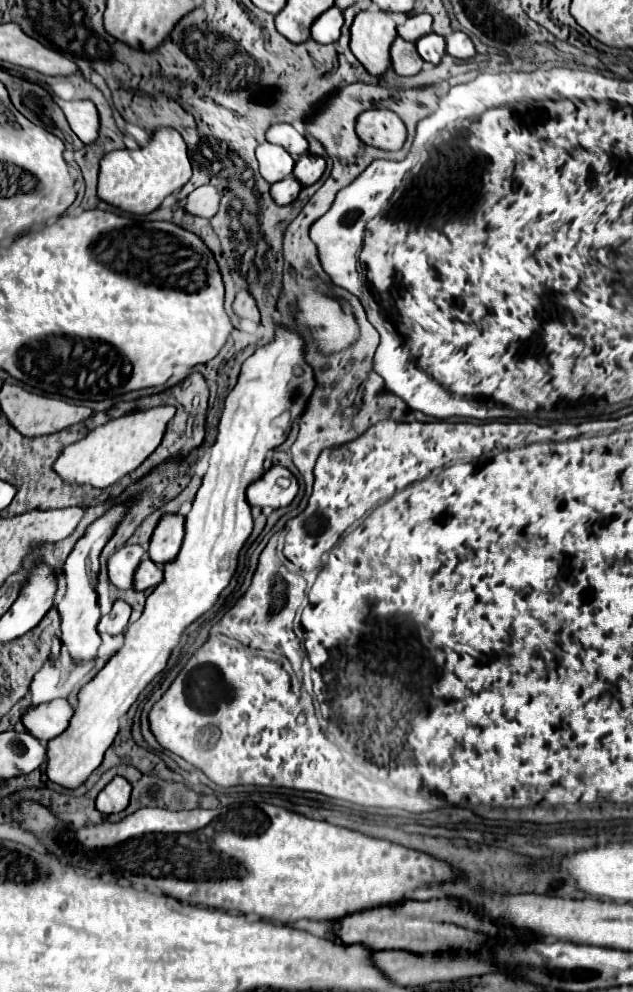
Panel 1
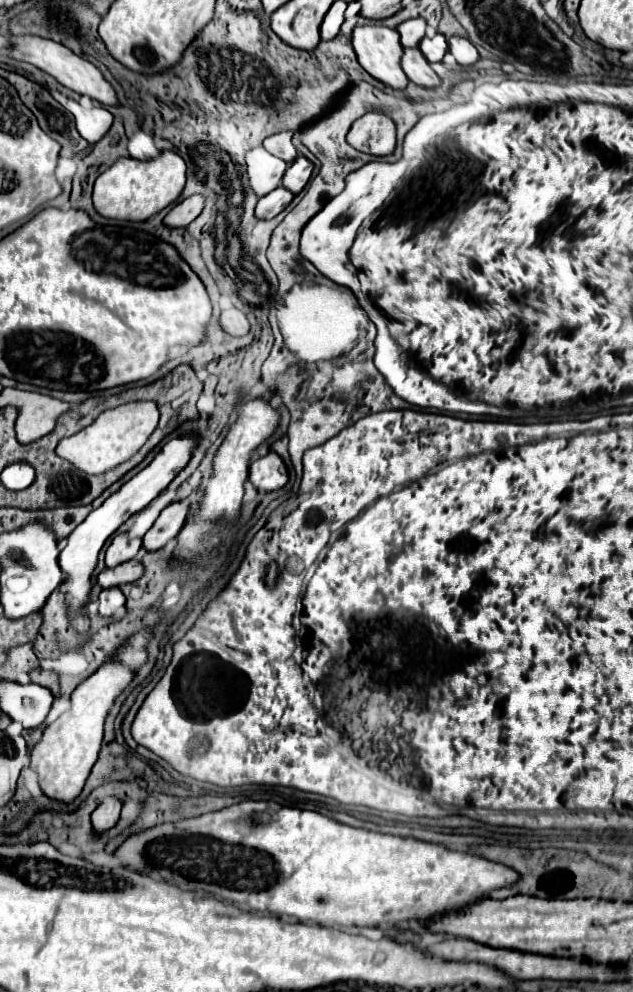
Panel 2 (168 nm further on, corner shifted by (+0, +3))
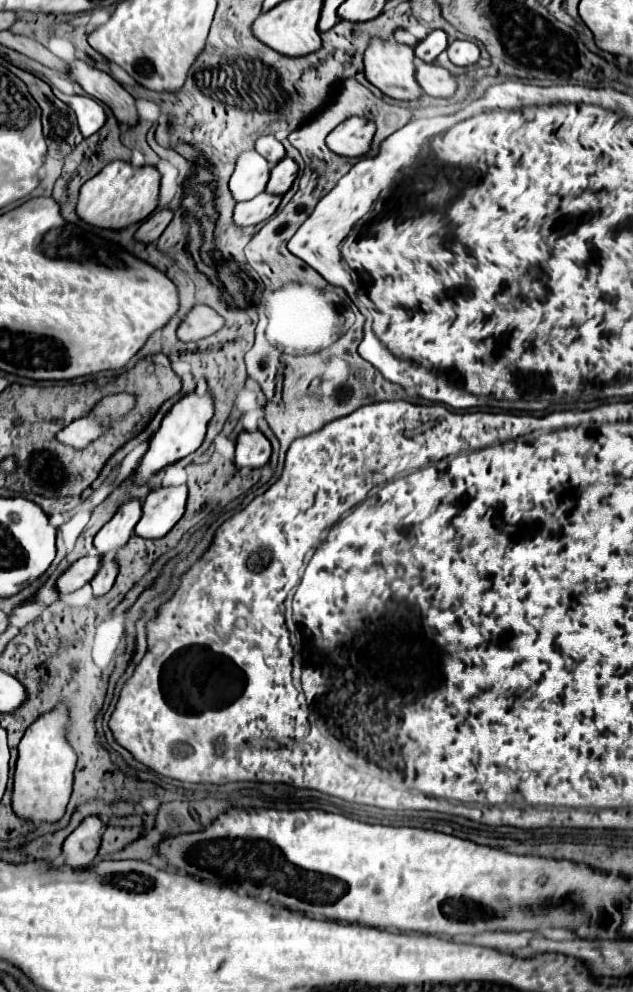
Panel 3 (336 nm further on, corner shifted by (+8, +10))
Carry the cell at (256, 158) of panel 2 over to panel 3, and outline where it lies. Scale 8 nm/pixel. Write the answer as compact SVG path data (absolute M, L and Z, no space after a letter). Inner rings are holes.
M245 151L229 181L229 191L237 203L249 201L265 191L269 181L269 163L257 151Z

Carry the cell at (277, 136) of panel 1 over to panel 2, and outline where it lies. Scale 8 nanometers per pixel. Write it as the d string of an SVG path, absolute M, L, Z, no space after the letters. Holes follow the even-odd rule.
M289 130L277 132L277 134L269 136L269 138L265 138L263 146L265 146L271 154L275 154L275 156L283 158L287 164L291 164L291 162L297 158L297 150L295 150L291 138L293 138L293 132L289 132Z

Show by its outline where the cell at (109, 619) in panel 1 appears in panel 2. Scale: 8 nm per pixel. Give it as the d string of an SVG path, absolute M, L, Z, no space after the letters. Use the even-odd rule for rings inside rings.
M109 588L103 590L99 596L99 614L105 618L111 618L117 610L125 606L125 596L119 588Z

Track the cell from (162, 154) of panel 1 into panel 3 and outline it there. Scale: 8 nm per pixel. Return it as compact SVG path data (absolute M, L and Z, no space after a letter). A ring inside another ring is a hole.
M113 161L103 167L93 179L89 179L81 187L81 195L77 201L77 215L85 223L101 229L125 229L133 223L145 221L157 207L159 201L161 175L155 167L133 167L125 161Z

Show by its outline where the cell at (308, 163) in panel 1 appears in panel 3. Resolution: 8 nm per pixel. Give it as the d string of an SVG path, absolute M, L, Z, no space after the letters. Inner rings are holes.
M285 157L283 161L279 161L271 173L269 173L269 183L267 183L267 193L271 195L285 195L289 191L289 187L293 185L297 177L297 163L289 157Z

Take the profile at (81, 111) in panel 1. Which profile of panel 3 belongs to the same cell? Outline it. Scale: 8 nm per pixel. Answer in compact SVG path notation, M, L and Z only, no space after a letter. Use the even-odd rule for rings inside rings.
M55 89L55 95L75 111L77 121L79 121L79 129L85 137L91 137L93 133L97 133L105 125L105 111L95 99L81 97L81 95L63 95L57 89Z

